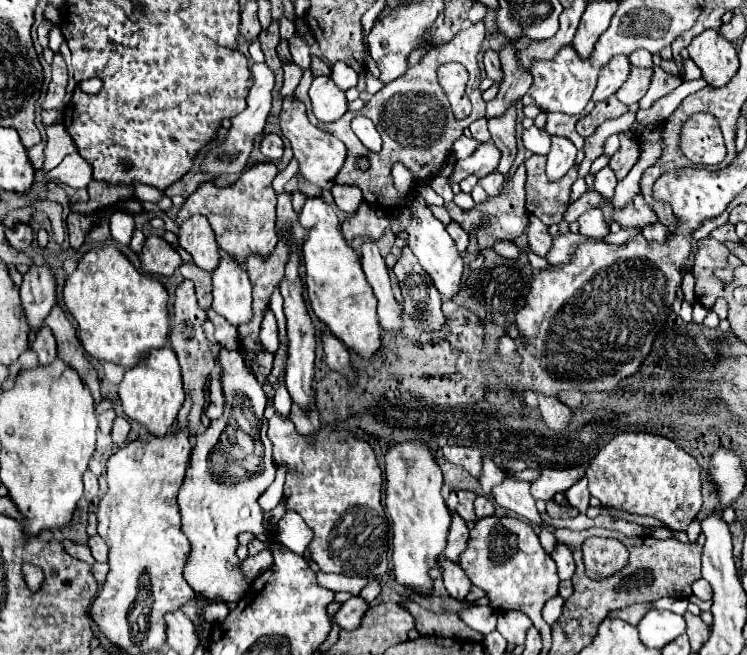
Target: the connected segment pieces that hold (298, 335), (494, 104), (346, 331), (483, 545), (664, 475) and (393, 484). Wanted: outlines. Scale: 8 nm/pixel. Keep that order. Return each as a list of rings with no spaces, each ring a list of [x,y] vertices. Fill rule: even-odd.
[[[292,252],[290,254],[290,262],[286,266],[286,276],[280,284],[280,294],[284,298],[284,314],[286,314],[286,322],[288,322],[288,362],[286,362],[286,388],[292,396],[292,400],[296,404],[300,404],[304,410],[308,408],[308,404],[314,400],[314,392],[312,392],[312,382],[314,382],[314,348],[316,348],[316,326],[312,324],[310,316],[308,316],[308,308],[302,296],[302,280],[300,280],[300,272],[298,272],[298,258]]]
[[[506,42],[500,50],[500,62],[502,62],[502,72],[504,72],[504,82],[500,82],[500,92],[494,100],[488,102],[486,118],[492,116],[502,116],[504,110],[512,104],[518,102],[530,88],[532,78],[526,68],[522,68],[518,60],[518,48],[516,42]]]
[[[308,198],[300,218],[300,225],[308,230],[308,238],[302,246],[302,262],[306,268],[306,290],[314,314],[338,336],[348,348],[372,356],[380,348],[382,328],[376,316],[376,296],[366,282],[360,266],[360,256],[342,238],[340,222],[334,208],[322,198]]]
[[[488,516],[476,520],[458,564],[470,582],[486,592],[486,598],[496,612],[520,610],[536,628],[546,624],[540,610],[546,600],[558,594],[560,578],[556,574],[554,560],[544,552],[536,532],[526,520],[510,516]]]
[[[626,432],[610,440],[586,470],[588,490],[602,506],[630,514],[652,516],[670,530],[686,530],[702,506],[698,462],[670,438],[646,432]]]
[[[408,440],[388,448],[384,456],[386,474],[386,510],[392,518],[392,560],[396,580],[404,586],[412,586],[422,592],[432,590],[428,570],[436,566],[436,558],[446,548],[446,534],[450,526],[450,512],[440,494],[442,470],[432,450],[420,442]]]

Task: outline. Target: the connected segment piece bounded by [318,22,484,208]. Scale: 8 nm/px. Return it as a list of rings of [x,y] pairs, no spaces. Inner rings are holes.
[[[478,22],[478,24],[458,32],[450,42],[426,52],[418,66],[408,68],[406,74],[402,74],[394,82],[388,82],[378,94],[372,96],[372,100],[362,108],[360,114],[370,118],[376,124],[376,128],[384,140],[384,146],[378,154],[368,152],[350,128],[350,122],[354,116],[358,116],[358,112],[356,114],[346,112],[342,116],[342,120],[332,122],[332,124],[320,122],[318,128],[340,138],[348,148],[346,164],[340,170],[340,174],[336,176],[336,182],[338,184],[356,184],[362,190],[366,202],[372,202],[372,196],[374,196],[376,206],[382,206],[382,208],[394,208],[400,202],[400,196],[398,196],[396,188],[392,186],[392,178],[390,178],[390,168],[394,162],[402,162],[414,174],[416,182],[430,182],[436,176],[436,172],[444,166],[444,162],[448,160],[448,156],[452,152],[452,144],[456,142],[456,138],[462,136],[462,130],[472,120],[484,118],[484,100],[482,100],[482,92],[480,92],[480,70],[476,64],[476,56],[480,52],[482,40],[484,40],[484,24]],[[448,62],[460,62],[466,66],[468,72],[474,72],[474,74],[470,74],[468,86],[466,86],[466,94],[472,102],[472,114],[464,120],[456,120],[452,116],[450,102],[436,78],[436,68],[442,64],[448,64]],[[360,158],[368,160],[368,168],[364,168],[364,170],[358,168]]]

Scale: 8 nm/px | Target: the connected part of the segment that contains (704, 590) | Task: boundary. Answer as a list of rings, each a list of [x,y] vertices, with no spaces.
[[[696,580],[694,584],[692,584],[692,590],[694,590],[694,594],[700,598],[700,600],[712,600],[712,588],[710,588],[710,584],[706,582],[706,580]]]

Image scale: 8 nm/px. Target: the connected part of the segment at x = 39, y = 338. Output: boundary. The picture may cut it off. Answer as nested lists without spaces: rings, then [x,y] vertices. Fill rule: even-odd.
[[[44,326],[44,328],[40,328],[40,330],[34,332],[30,348],[38,354],[40,364],[50,364],[58,356],[58,352],[56,352],[56,340],[54,340],[54,334],[50,332],[48,326]]]

